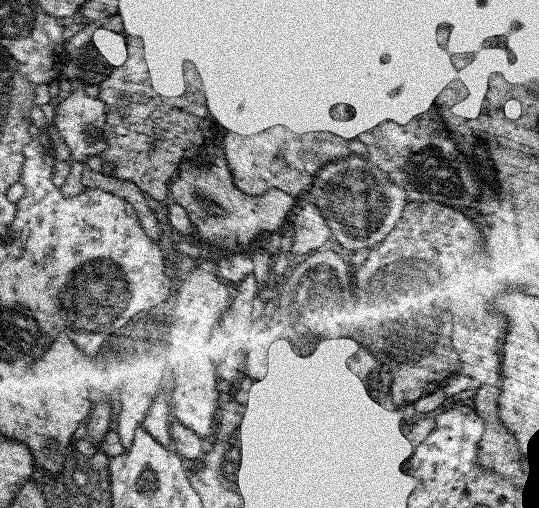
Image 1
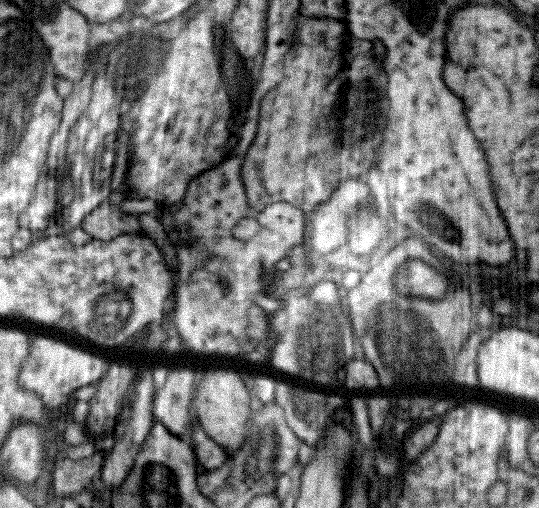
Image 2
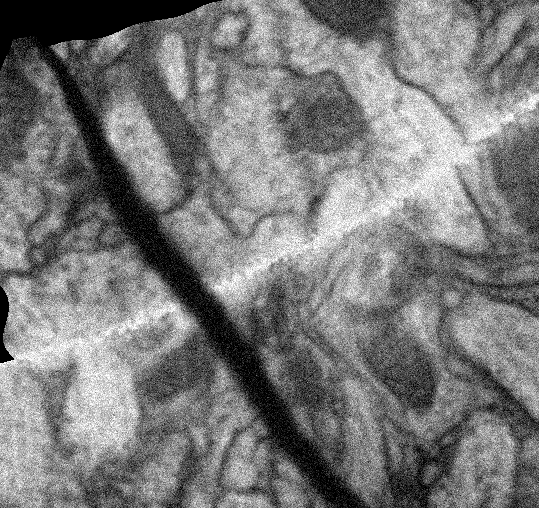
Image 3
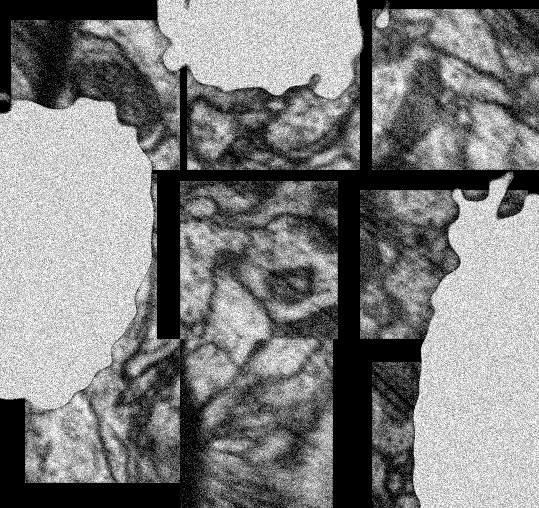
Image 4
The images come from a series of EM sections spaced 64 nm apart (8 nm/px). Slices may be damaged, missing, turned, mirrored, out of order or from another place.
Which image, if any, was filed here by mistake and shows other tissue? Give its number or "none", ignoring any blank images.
none

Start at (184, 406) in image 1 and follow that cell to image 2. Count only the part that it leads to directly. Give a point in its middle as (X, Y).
(222, 405)

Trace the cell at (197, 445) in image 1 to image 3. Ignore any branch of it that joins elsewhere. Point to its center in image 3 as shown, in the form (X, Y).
(290, 499)

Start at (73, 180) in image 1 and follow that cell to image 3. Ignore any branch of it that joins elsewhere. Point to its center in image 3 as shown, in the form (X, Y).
(113, 237)

